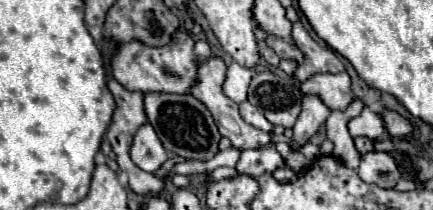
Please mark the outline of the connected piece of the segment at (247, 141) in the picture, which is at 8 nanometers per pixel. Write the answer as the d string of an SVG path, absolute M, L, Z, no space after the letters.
M212 57L208 63L200 63L198 77L200 77L200 81L192 87L192 95L194 95L196 99L200 99L200 101L210 109L210 113L212 113L212 117L214 117L214 121L216 121L220 133L222 133L226 139L230 139L230 143L232 143L234 149L244 151L244 149L256 149L256 147L262 147L262 145L270 143L270 135L264 133L264 131L260 131L260 129L252 129L252 125L248 125L248 123L240 117L238 105L236 105L232 99L228 99L228 97L224 95L222 83L224 83L224 79L226 79L226 65L224 65L224 61L222 61L220 57Z

